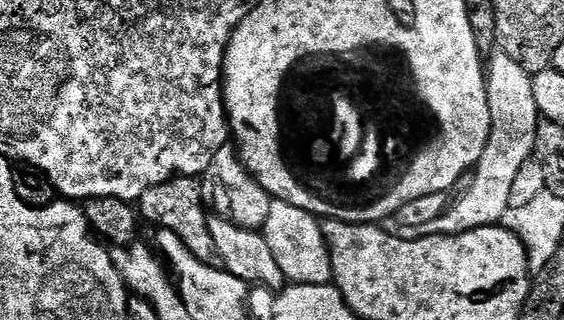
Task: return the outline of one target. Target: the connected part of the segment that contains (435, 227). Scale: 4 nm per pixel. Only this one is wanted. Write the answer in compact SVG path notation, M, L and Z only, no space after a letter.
M497 50L488 57L485 85L491 110L491 134L476 168L472 169L473 181L469 189L454 204L452 201L445 213L435 218L435 222L427 222L423 226L400 226L396 229L396 236L404 240L414 240L420 236L454 236L467 230L500 225L503 214L510 208L515 174L519 174L523 162L534 159L539 113L532 82L531 73L506 52Z

